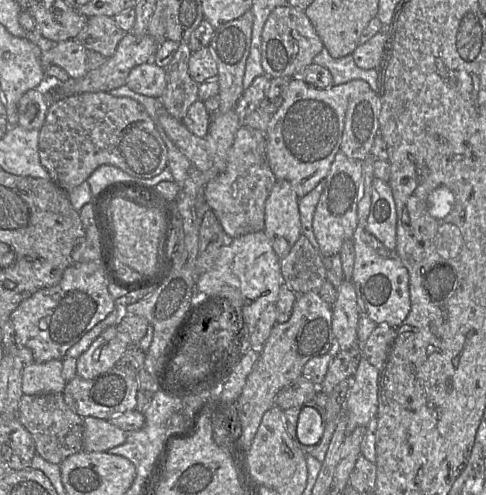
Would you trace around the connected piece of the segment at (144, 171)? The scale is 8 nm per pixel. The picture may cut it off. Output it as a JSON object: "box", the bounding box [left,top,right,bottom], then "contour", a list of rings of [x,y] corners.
{"box":[38,92,168,191],"contour":[[[86,92],[52,102],[39,130],[38,149],[40,162],[51,180],[65,191],[86,181],[103,164],[118,167],[132,177],[142,179],[160,174],[168,164],[166,145],[143,105],[132,98],[115,97],[108,92]]]}

